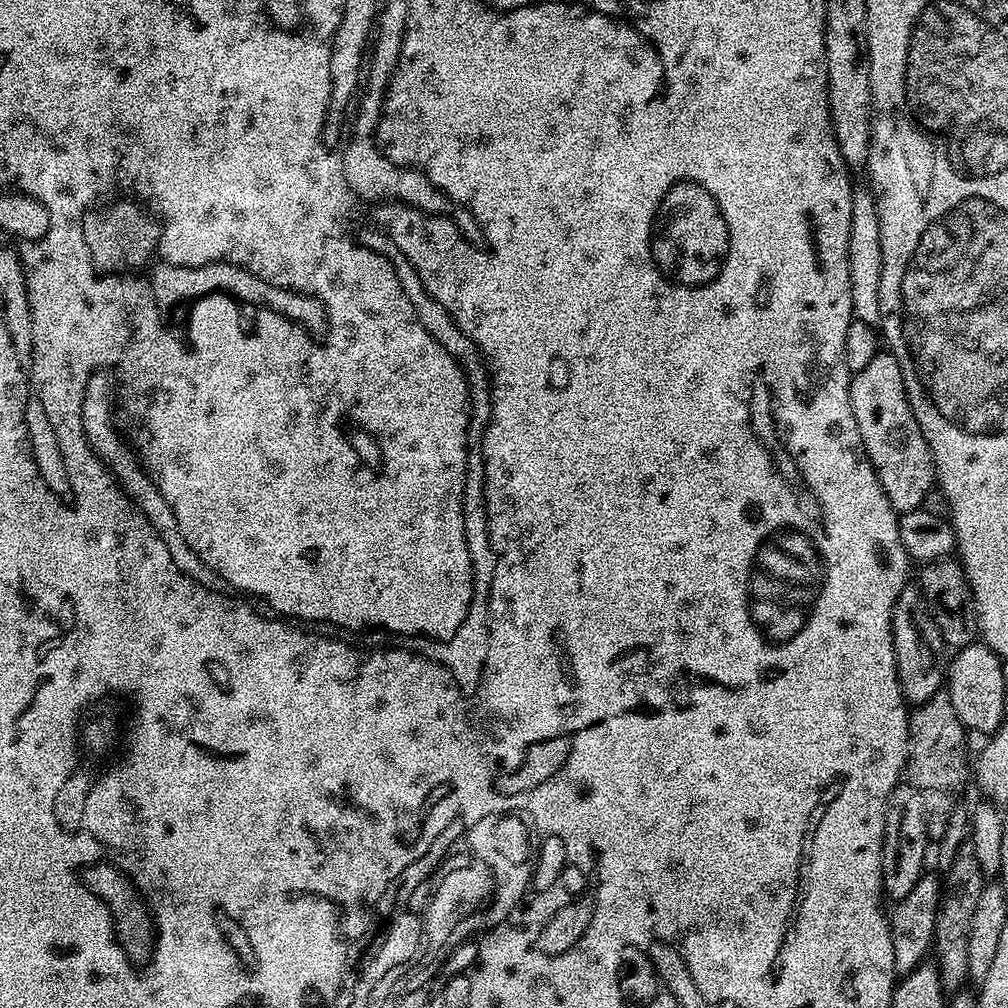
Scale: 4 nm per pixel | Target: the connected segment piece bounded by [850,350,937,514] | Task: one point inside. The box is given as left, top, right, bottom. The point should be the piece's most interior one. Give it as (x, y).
(893, 441)

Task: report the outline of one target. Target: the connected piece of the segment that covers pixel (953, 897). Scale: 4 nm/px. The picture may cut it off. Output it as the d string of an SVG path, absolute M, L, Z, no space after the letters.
M965 842L943 873L940 901L937 906L934 963L940 972L940 982L944 985L945 993L961 991L968 980L966 949L970 943L970 921L985 883L982 866L978 866L978 854L974 854L971 843Z

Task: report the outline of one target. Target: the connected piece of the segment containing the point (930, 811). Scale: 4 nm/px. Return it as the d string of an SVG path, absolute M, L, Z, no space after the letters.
M941 690L934 694L924 704L915 705L908 717L908 762L906 765L907 783L913 784L920 792L924 803L924 817L928 827L929 837L933 841L940 841L942 834L946 831L947 822L950 820L951 812L961 803L960 795L964 792L968 780L970 784L970 756L968 760L969 733L964 724L954 711L950 703L950 694L947 690Z

